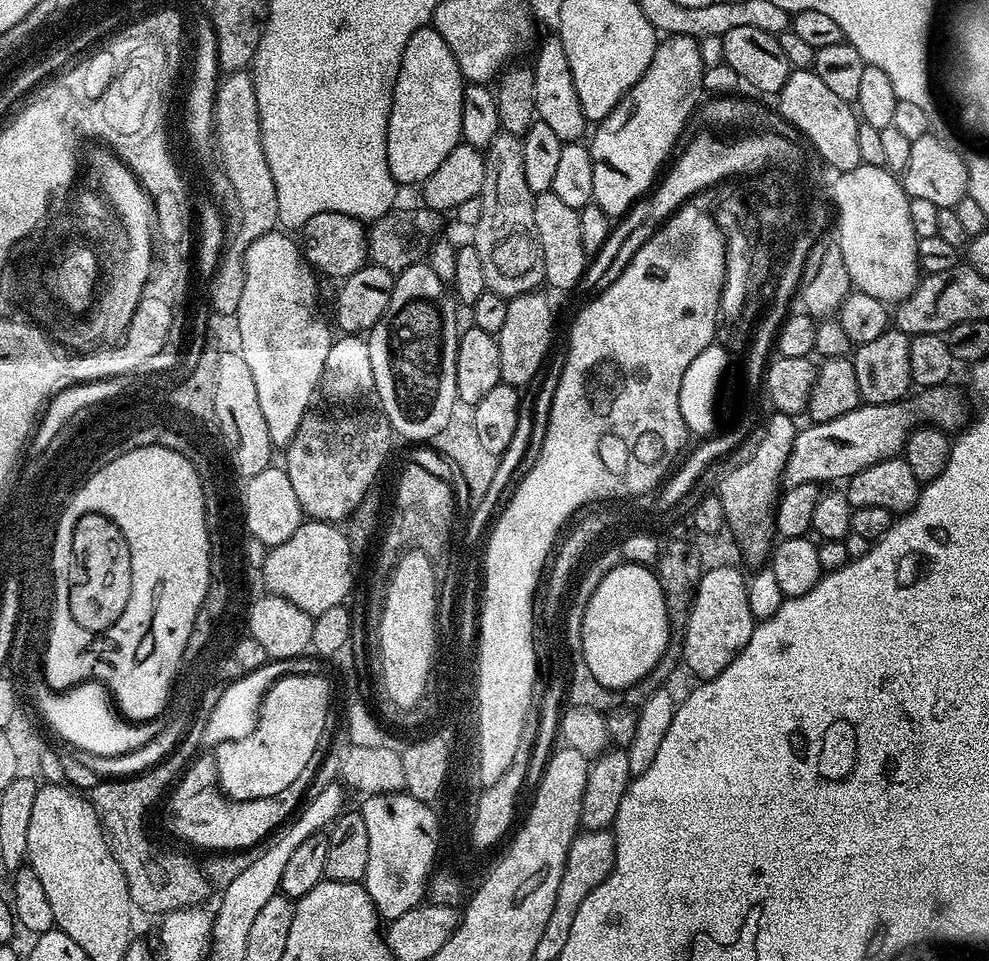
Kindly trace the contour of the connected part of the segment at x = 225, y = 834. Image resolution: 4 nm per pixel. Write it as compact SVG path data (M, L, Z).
M197 755L184 769L174 789L172 824L176 827L177 838L196 848L209 848L212 854L255 848L260 844L259 840L267 841L289 819L288 808L283 804L285 801L279 796L228 799L218 787L216 761L211 755Z

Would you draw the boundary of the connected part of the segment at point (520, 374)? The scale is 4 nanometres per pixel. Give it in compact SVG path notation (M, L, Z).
M541 291L524 293L508 300L505 325L497 336L501 383L527 387L539 372L552 342L554 318L547 298Z

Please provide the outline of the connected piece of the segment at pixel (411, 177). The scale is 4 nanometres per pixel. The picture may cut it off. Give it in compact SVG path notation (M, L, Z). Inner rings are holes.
M431 26L419 28L414 34L410 34L410 42L406 42L406 50L402 54L402 66L398 70L398 78L394 86L394 94L392 95L392 109L390 110L390 118L388 119L388 141L386 142L386 158L390 166L390 174L396 179L397 185L416 184L423 185L426 178L430 178L430 174L434 174L434 170L438 170L438 166L442 166L446 154L450 154L450 150L454 150L454 146L461 143L462 140L462 102L464 101L464 89L466 81L460 72L458 62L454 58L454 54L450 54L450 46L446 46L446 38L442 38L442 34L438 34L438 30Z

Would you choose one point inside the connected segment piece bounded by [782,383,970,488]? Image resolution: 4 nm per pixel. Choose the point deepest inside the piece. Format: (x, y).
(871, 433)

